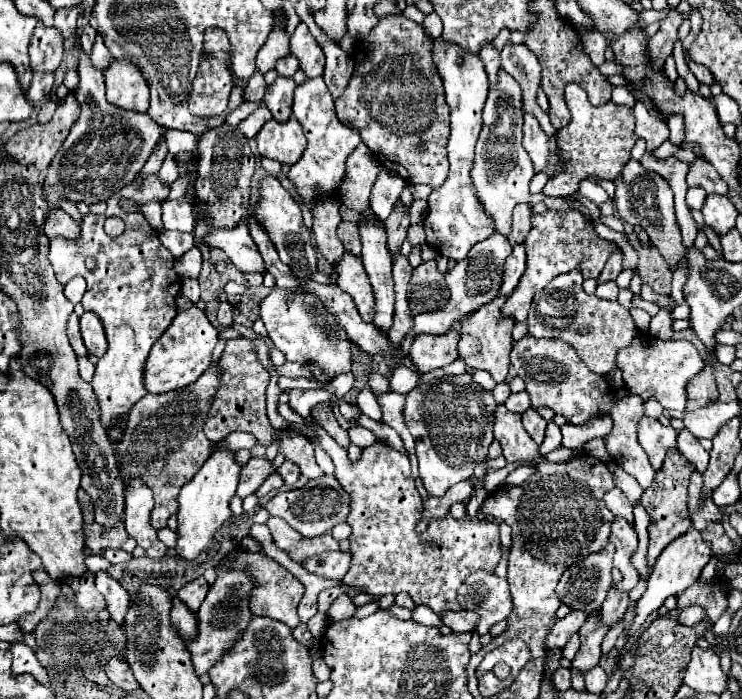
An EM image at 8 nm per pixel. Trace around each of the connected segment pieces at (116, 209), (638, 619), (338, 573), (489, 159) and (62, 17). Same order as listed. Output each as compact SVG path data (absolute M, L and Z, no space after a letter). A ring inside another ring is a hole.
M150 175L142 183L126 185L118 195L108 199L108 209L104 219L120 217L126 223L126 229L120 237L110 237L104 231L102 215L84 215L82 235L78 241L52 239L50 241L50 263L56 273L56 279L66 285L72 277L82 275L88 283L88 289L82 297L82 307L100 317L108 351L96 363L96 373L92 387L100 405L100 423L106 431L114 429L118 421L130 411L130 407L146 395L142 385L144 363L152 345L164 335L164 331L174 321L176 297L182 287L182 279L174 271L174 257L160 243L158 233L148 225L140 211L124 211L120 199L130 199L138 205L148 201L164 201L168 197L168 187L158 181L158 175ZM86 257L96 257L96 269L88 271L84 267Z
M690 529L688 533L684 533L682 537L674 539L662 553L660 557L656 559L654 567L652 567L652 573L650 573L650 579L648 579L648 589L646 593L638 599L636 603L636 617L634 617L634 623L630 627L630 635L634 635L640 625L646 621L646 617L652 613L652 611L658 611L658 607L670 597L678 597L684 589L688 589L702 573L704 565L712 559L712 545L708 541L702 539L702 533L700 531L694 531Z
M342 551L322 553L322 557L312 557L304 565L306 571L324 579L334 579L334 581L342 581L348 567L350 567L350 553L342 553Z
M506 71L498 75L498 85L488 93L484 107L484 129L476 143L474 169L470 171L476 197L484 207L484 213L492 219L494 229L502 235L510 235L512 211L518 203L530 201L528 183L534 177L528 153L522 149L522 91L520 85Z
M68 7L68 9L58 9L54 17L54 25L62 31L62 37L68 39L70 33L76 29L76 19L82 13L82 7Z

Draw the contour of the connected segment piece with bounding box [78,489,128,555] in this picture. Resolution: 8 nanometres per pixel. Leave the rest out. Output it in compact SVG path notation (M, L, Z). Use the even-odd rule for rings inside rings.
M82 489L78 491L78 501L80 501L80 509L84 513L84 541L86 541L86 547L96 555L106 547L120 549L120 545L128 539L124 523L118 523L114 529L102 529L102 525L98 525L94 521L92 501Z

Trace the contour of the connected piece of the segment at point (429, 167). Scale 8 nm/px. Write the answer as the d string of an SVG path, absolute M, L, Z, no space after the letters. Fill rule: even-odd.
M388 15L388 17L380 19L380 21L376 23L376 27L374 27L362 41L358 41L356 51L354 51L354 73L352 73L352 77L350 77L346 89L342 91L342 95L340 95L338 99L334 99L334 105L336 105L336 117L338 117L344 125L348 125L348 127L352 127L352 129L356 129L356 131L360 133L362 141L364 141L366 147L374 153L374 157L378 157L378 161L382 161L382 167L384 167L384 169L398 173L398 175L400 175L402 179L406 179L408 183L426 183L426 185L430 185L432 189L438 189L438 187L444 183L446 175L448 175L446 143L448 143L448 133L450 133L450 109L448 109L448 105L446 105L446 101L444 101L442 79L438 77L438 73L436 73L436 69L434 69L430 51L432 51L432 41L426 37L422 25L412 23L412 21L406 19L404 15ZM420 145L426 145L426 149L420 151Z

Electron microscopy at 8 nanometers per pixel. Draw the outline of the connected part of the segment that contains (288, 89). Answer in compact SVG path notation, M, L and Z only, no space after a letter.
M278 77L272 85L268 85L264 101L266 107L270 109L270 113L274 115L276 121L284 123L290 119L290 105L292 105L292 95L294 95L294 79L292 77Z

